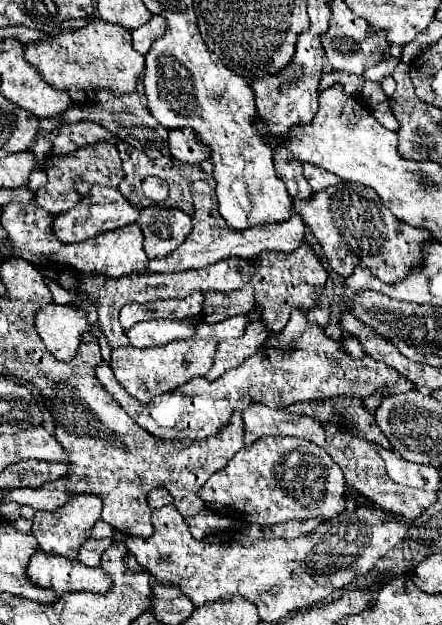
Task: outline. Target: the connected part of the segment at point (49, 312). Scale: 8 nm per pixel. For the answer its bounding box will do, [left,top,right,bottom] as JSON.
[37,304,89,360]

